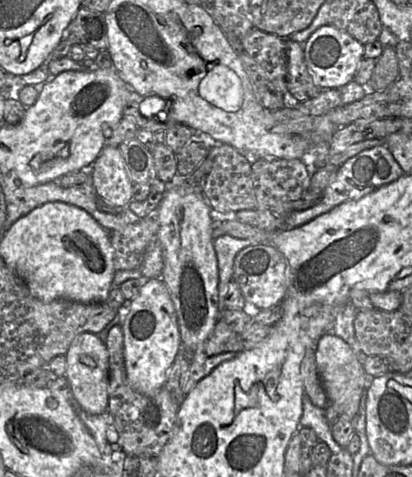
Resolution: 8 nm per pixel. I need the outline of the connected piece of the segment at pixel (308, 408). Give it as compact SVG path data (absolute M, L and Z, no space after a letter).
M306 394L302 396L300 427L313 429L318 439L328 445L332 454L337 454L343 450L332 436L331 425L326 419L325 409L315 406Z

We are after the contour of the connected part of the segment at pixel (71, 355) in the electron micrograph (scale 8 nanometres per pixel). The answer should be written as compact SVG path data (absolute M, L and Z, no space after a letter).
M84 332L75 337L66 353L66 378L82 409L92 415L102 414L109 402L109 354L98 335Z

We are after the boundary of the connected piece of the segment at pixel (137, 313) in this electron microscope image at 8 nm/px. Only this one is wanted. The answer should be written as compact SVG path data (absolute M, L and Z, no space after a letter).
M160 278L144 279L122 325L127 379L140 394L152 395L163 388L169 370L182 346L175 306Z

